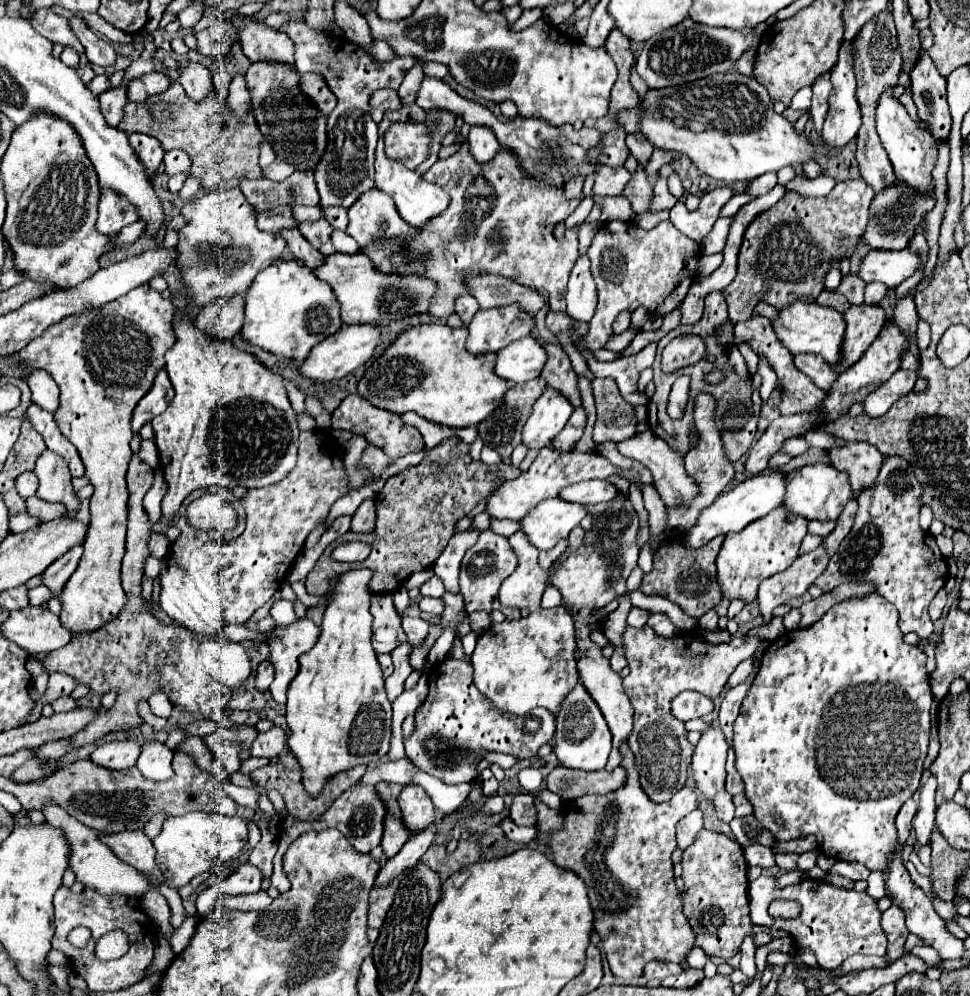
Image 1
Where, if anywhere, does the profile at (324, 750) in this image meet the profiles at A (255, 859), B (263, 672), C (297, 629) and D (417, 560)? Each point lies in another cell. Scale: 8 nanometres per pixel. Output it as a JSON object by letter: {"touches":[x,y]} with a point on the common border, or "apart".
{"A":"apart","B":"apart","C":{"touches":[297,665]},"D":{"touches":[350,570]}}

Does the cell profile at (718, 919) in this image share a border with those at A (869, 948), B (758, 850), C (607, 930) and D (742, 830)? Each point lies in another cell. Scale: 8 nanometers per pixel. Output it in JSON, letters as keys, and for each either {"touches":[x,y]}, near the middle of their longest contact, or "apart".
{"A":{"touches":[749,909]},"B":{"touches":[745,857]},"C":{"touches":[688,920]},"D":{"touches":[738,842]}}

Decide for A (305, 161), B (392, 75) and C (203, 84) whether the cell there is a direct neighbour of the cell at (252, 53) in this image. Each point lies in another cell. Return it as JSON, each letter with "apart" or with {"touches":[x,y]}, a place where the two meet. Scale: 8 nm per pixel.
{"A":{"touches":[274,60]},"B":{"touches":[293,44]},"C":"apart"}

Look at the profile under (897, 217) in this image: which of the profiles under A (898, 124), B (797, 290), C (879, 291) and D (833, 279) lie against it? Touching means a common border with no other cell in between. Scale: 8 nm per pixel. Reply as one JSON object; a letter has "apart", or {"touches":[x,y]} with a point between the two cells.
{"A":{"touches":[913,189]},"B":{"touches":[870,215]},"C":"apart","D":"apart"}

